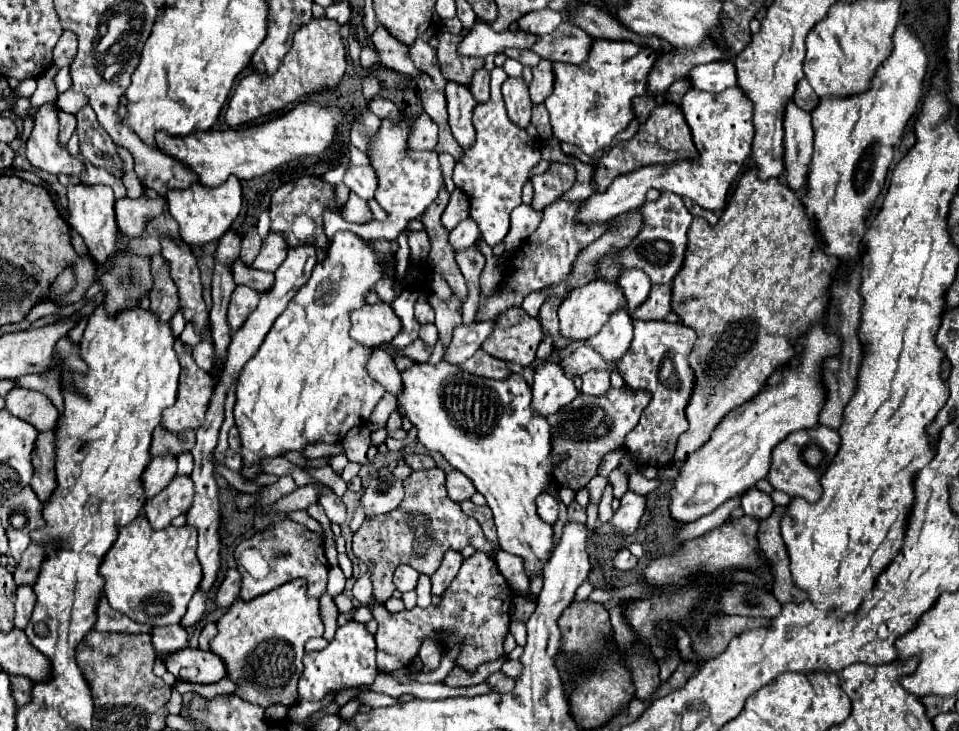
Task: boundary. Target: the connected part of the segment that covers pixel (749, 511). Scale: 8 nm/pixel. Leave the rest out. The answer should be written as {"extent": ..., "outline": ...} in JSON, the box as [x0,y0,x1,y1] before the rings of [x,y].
{"extent":[741,488,775,520],"outline":[[[751,488],[751,490],[745,492],[743,498],[741,498],[741,508],[743,508],[743,512],[745,512],[747,516],[759,518],[759,520],[767,518],[767,516],[773,512],[773,506],[775,506],[775,504],[773,504],[771,496],[769,496],[767,492],[757,490],[757,488]]]}

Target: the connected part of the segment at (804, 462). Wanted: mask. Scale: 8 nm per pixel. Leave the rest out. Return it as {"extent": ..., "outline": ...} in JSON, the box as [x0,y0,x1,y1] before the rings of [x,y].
{"extent":[767,426,839,502],"outline":[[[827,426],[797,430],[773,448],[773,462],[771,462],[767,480],[773,484],[775,490],[787,492],[791,498],[805,498],[809,502],[817,502],[823,492],[819,478],[827,470],[827,464],[831,464],[831,460],[835,458],[837,450],[839,450],[837,430],[831,430]]]}

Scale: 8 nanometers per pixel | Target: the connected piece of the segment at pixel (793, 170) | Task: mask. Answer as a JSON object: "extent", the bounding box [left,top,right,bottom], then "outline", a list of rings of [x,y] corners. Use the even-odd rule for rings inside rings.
{"extent":[785,104,813,192],"outline":[[[791,104],[787,106],[785,112],[785,170],[787,186],[795,192],[799,192],[807,182],[811,154],[813,154],[811,114]]]}

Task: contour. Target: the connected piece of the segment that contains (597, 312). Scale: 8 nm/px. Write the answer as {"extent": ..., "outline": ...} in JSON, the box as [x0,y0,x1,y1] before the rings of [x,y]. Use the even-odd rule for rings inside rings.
{"extent":[559,280,627,342],"outline":[[[593,280],[591,284],[583,286],[583,288],[575,288],[559,306],[559,322],[561,322],[561,334],[567,340],[573,342],[583,342],[591,336],[595,336],[603,324],[609,320],[609,316],[613,312],[617,312],[619,308],[627,308],[627,300],[625,294],[621,290],[621,286],[617,282],[609,282],[609,280]]]}

